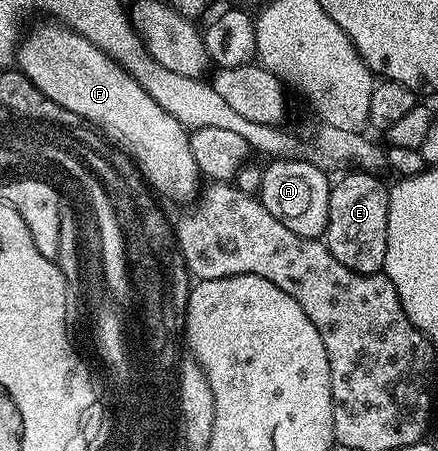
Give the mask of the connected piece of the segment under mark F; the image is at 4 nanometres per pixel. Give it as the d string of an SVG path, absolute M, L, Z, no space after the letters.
M58 21L43 22L47 23L37 24L28 35L26 32L22 36L17 47L18 70L45 97L79 114L120 152L134 158L148 184L159 195L168 195L182 205L190 204L200 194L201 176L197 161L193 161L193 149L189 149L188 128L172 117L104 48Z

